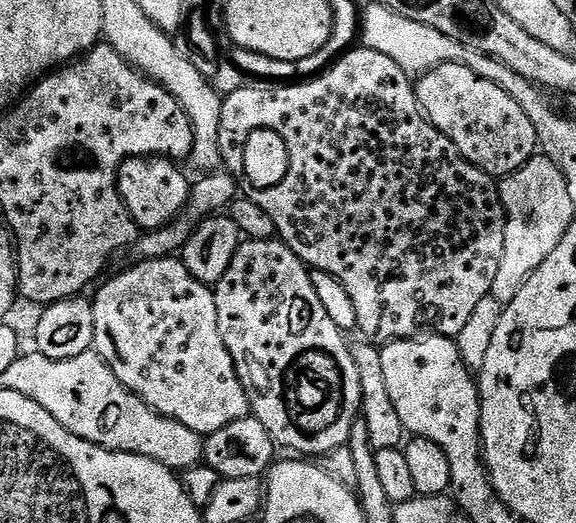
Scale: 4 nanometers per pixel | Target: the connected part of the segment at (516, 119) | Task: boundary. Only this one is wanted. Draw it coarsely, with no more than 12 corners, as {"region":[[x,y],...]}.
{"region":[[459,61],[416,80],[417,104],[494,177],[538,154],[499,84]]}

